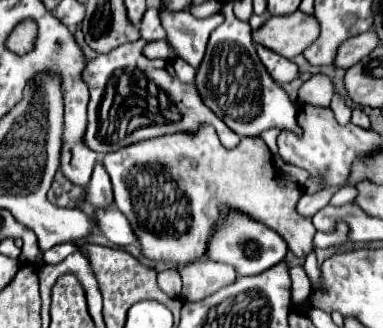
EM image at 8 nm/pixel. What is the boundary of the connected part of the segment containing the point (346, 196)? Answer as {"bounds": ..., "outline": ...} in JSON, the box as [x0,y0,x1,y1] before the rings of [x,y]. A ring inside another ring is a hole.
{"bounds":[331,186,357,206],"outline":[[[345,186],[345,188],[341,188],[341,190],[337,190],[335,192],[335,196],[331,198],[331,206],[343,206],[343,204],[349,204],[349,202],[353,202],[353,198],[357,196],[357,190],[355,188],[351,188],[351,186]]]}

